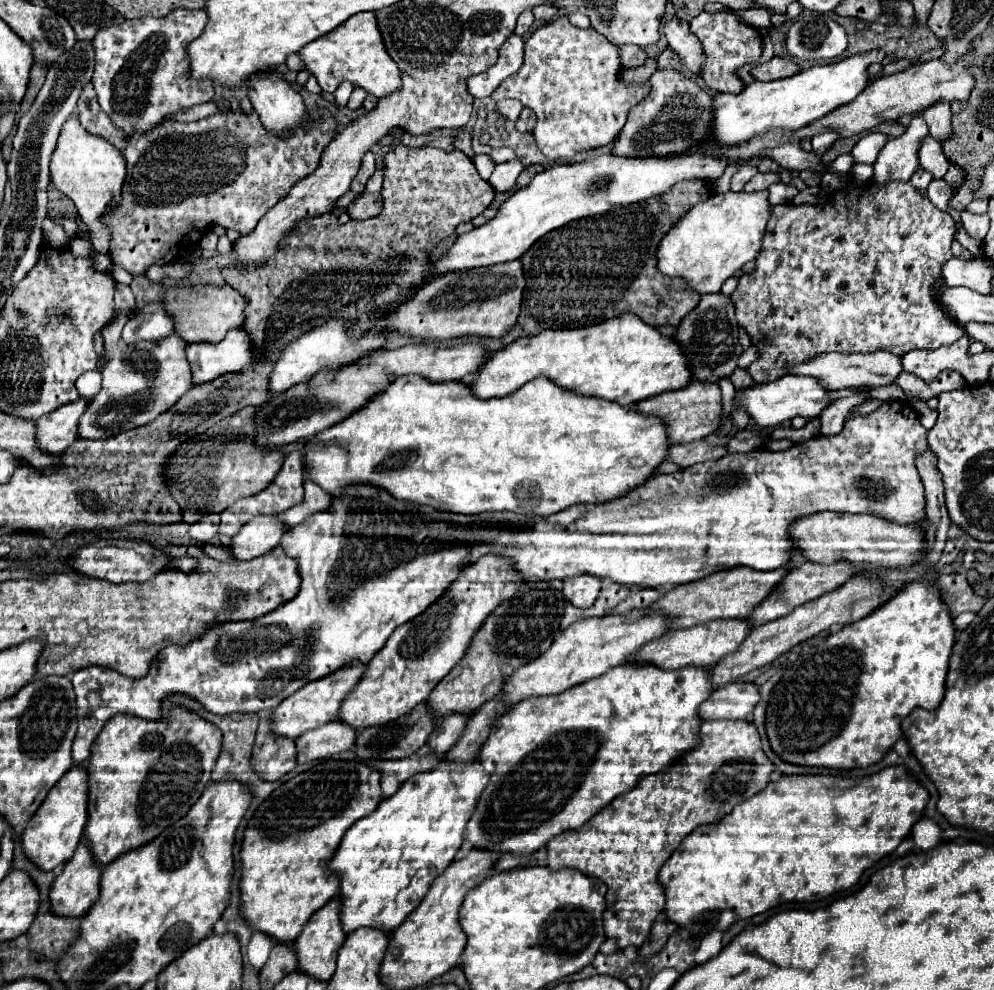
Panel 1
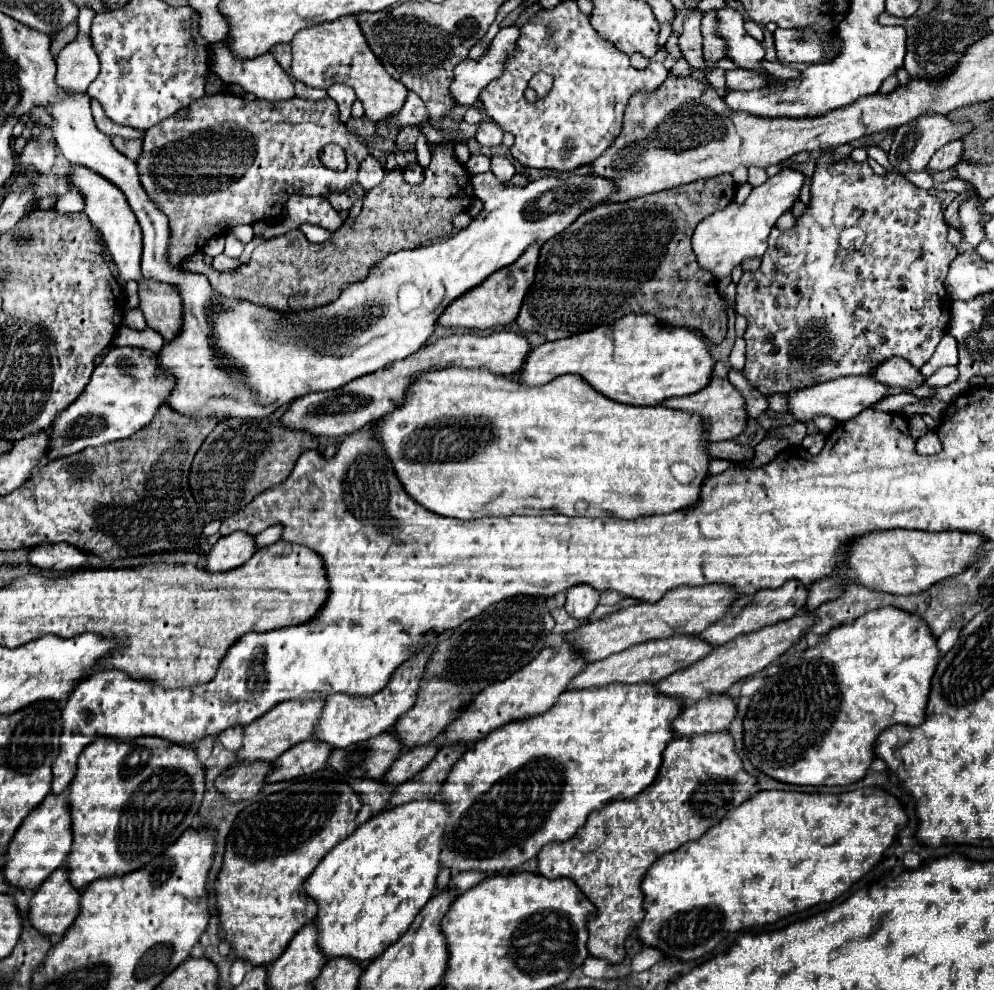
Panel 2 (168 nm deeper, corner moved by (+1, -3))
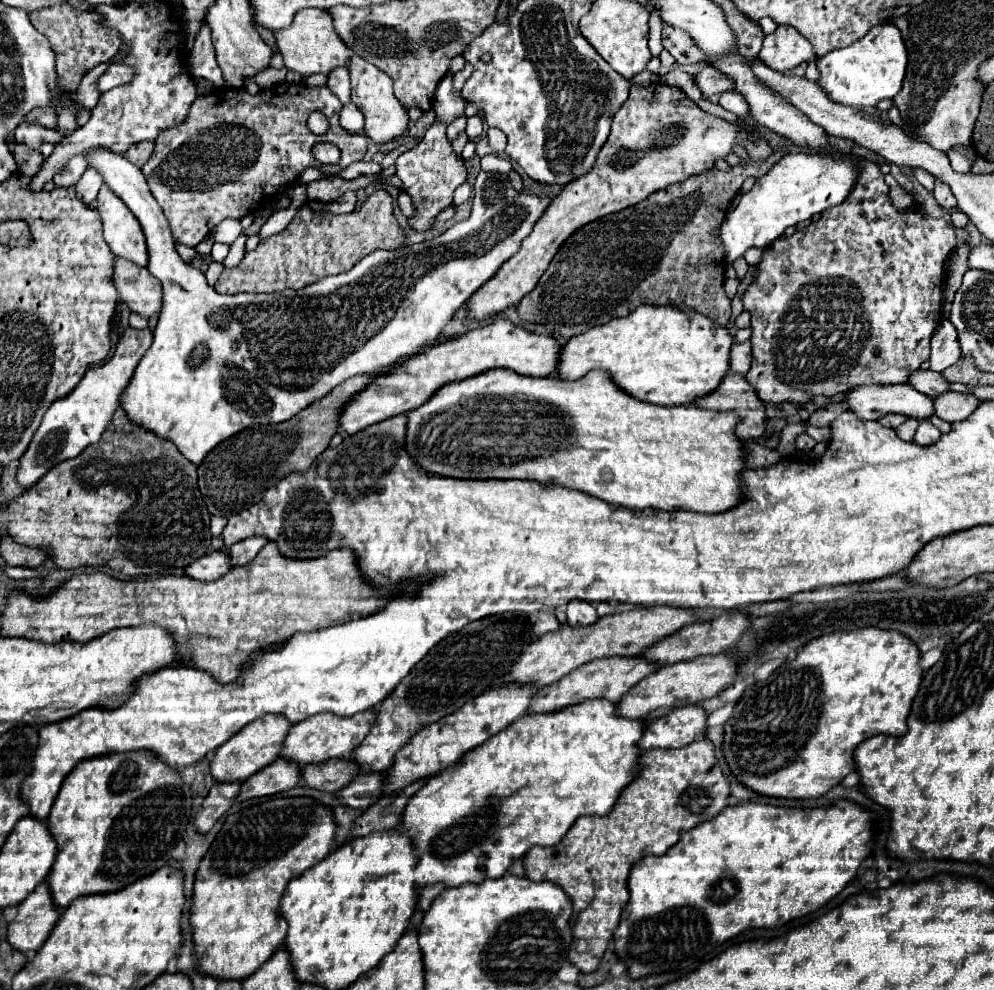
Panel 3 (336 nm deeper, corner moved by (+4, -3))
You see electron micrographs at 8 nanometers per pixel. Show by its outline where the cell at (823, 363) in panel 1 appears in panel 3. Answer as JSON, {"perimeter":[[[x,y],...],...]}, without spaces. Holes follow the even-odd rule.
{"perimeter":[[[922,370],[922,372],[912,374],[910,384],[912,384],[912,388],[916,388],[922,394],[932,396],[932,398],[936,398],[944,392],[950,392],[950,382],[942,374],[932,372],[932,370]]]}

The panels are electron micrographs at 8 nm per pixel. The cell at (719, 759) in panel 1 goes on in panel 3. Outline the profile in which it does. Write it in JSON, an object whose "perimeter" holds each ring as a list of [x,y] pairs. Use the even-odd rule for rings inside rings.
{"perimeter":[[[708,738],[696,740],[688,746],[676,750],[646,750],[638,758],[638,774],[634,780],[620,792],[612,812],[608,816],[584,816],[578,818],[572,828],[564,834],[560,844],[542,848],[534,846],[524,856],[526,878],[532,882],[552,882],[560,886],[568,898],[572,900],[572,946],[568,952],[568,960],[582,972],[594,972],[612,934],[618,926],[622,908],[628,902],[628,874],[634,862],[650,854],[664,854],[678,840],[682,830],[690,830],[716,814],[720,814],[728,800],[728,780],[718,768],[714,756],[714,744]]]}

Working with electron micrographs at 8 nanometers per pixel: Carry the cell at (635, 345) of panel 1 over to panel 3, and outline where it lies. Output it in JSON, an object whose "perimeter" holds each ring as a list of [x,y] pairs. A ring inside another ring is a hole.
{"perimeter":[[[676,304],[664,306],[638,306],[624,318],[612,318],[604,326],[594,326],[582,336],[572,338],[564,348],[558,364],[558,376],[564,380],[578,380],[590,370],[608,370],[612,372],[614,382],[628,392],[630,396],[658,404],[658,406],[682,406],[692,404],[696,398],[708,396],[714,392],[726,372],[730,370],[730,348],[734,344],[734,336],[726,326],[712,322],[708,316],[684,310]]]}

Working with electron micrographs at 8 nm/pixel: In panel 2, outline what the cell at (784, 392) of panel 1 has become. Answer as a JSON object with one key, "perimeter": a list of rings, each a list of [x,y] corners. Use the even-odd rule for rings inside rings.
{"perimeter":[[[845,376],[845,378],[815,384],[811,388],[787,392],[787,412],[799,422],[809,422],[817,416],[829,416],[833,420],[845,422],[845,420],[851,420],[853,416],[857,416],[861,410],[869,408],[871,404],[879,402],[885,396],[887,396],[885,384],[879,384],[879,382],[871,380],[869,376]]]}

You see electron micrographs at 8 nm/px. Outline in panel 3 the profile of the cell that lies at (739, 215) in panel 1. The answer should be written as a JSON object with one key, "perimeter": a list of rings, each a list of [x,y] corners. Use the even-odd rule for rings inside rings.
{"perimeter":[[[796,152],[780,158],[764,176],[756,180],[752,190],[740,198],[740,204],[728,212],[720,228],[726,260],[734,262],[750,246],[766,248],[782,236],[788,226],[796,226],[830,206],[842,204],[854,190],[858,174],[860,170],[850,158],[836,160],[830,154],[824,156],[820,152]]]}

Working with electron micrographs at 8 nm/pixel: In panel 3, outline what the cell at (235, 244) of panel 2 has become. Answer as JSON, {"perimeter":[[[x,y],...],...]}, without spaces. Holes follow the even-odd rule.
{"perimeter":[[[226,218],[222,220],[216,228],[214,228],[214,240],[216,242],[224,242],[224,244],[232,244],[240,234],[242,234],[242,226],[240,226],[240,220],[232,220],[232,218]]]}

